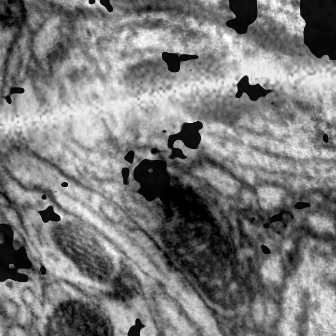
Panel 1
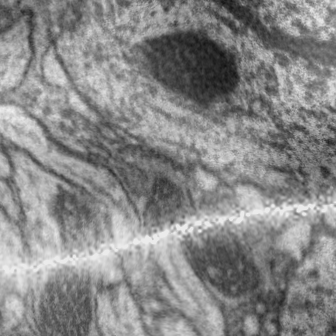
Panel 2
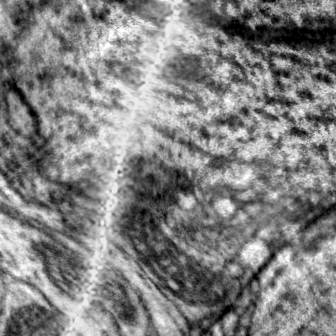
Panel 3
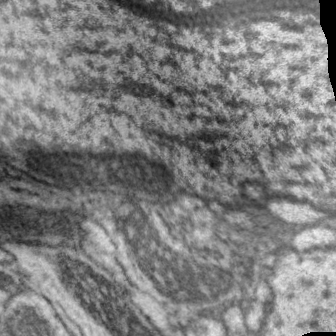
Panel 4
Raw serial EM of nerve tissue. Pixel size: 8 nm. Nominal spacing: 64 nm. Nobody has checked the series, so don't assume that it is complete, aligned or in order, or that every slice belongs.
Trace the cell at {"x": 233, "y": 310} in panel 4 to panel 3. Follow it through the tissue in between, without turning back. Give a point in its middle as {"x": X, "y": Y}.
{"x": 231, "y": 323}

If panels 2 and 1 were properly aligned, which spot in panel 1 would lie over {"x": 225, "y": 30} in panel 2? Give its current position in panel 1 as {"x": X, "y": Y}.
{"x": 216, "y": 50}

